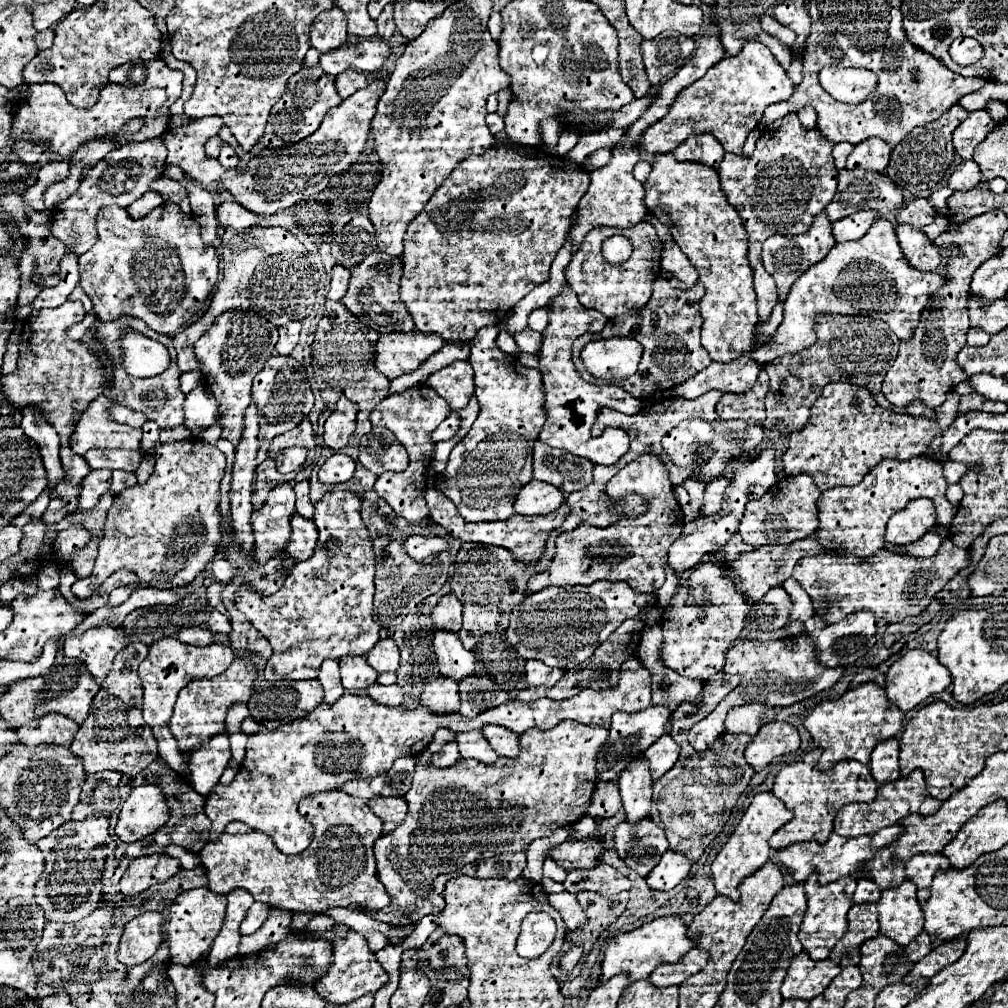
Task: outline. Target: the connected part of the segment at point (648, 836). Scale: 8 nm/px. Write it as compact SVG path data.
M648 817L638 825L616 825L614 843L620 859L640 877L646 877L652 867L656 867L662 853L668 851L668 839L664 831Z

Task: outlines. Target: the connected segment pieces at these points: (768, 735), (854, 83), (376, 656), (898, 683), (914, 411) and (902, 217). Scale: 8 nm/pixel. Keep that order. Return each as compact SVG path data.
M772 721L760 727L754 735L752 743L746 747L746 761L754 767L754 771L764 769L774 757L794 753L800 747L798 729L784 721Z
M830 65L818 71L820 85L836 99L848 105L862 103L876 89L876 75L868 69Z
M380 639L370 653L366 655L366 661L372 669L376 669L378 673L384 671L396 671L398 669L398 661L400 661L400 651L394 639Z
M912 649L906 655L902 655L898 661L894 661L886 673L886 695L888 701L898 705L900 711L910 711L924 703L930 695L936 695L944 691L950 685L950 671L942 667L936 655L928 653L926 649Z
M916 400L908 405L904 411L917 417L921 416L923 413L925 414L924 417L928 417L930 419L934 417L934 410L925 406L920 400Z
M914 199L912 203L908 203L906 207L900 209L898 217L896 217L896 225L916 225L916 227L924 227L928 223L932 223L936 211L934 207L928 203L928 199Z

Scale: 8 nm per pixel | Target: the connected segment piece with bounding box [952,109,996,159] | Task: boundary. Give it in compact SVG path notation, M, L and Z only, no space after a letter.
M986 109L970 113L956 129L952 135L954 149L962 159L972 159L972 153L976 145L980 145L986 135L996 127L994 119L988 115Z

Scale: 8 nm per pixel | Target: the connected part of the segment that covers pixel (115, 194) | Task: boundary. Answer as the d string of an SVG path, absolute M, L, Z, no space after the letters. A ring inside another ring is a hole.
M160 137L116 147L86 173L78 191L70 195L64 203L60 203L60 207L54 213L52 235L60 239L72 253L76 255L86 253L96 241L94 219L98 209L106 207L108 203L118 203L122 207L128 207L150 189L156 177L162 177L164 167L166 167L166 147Z

